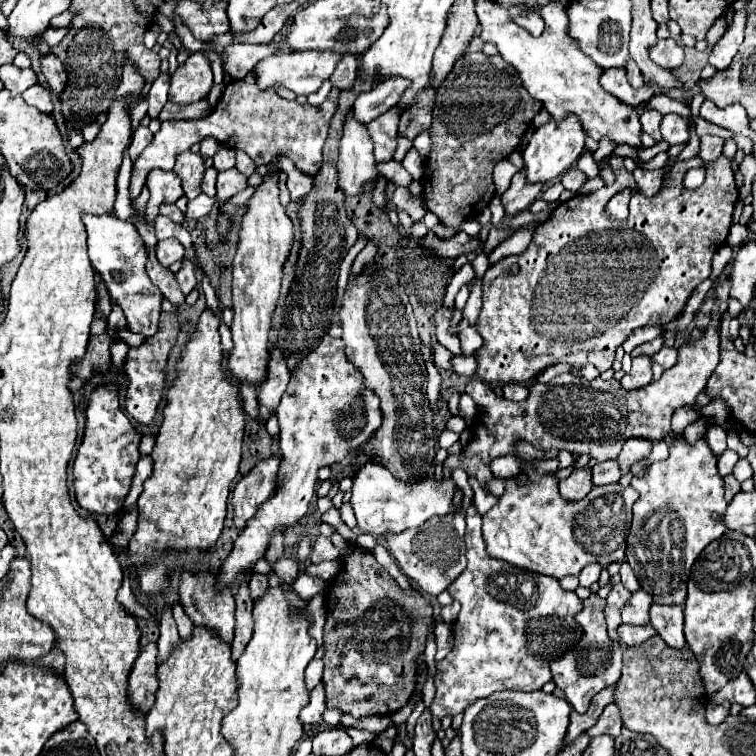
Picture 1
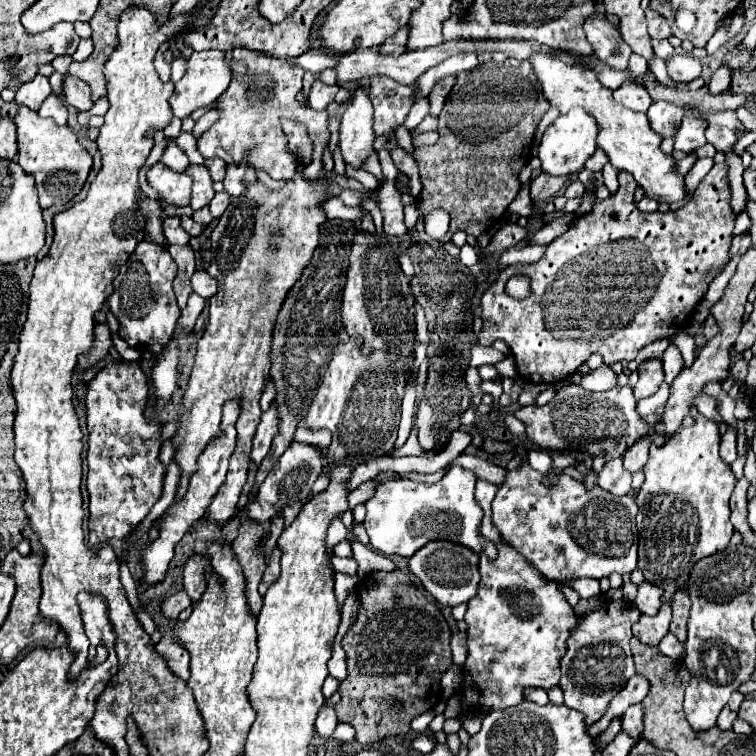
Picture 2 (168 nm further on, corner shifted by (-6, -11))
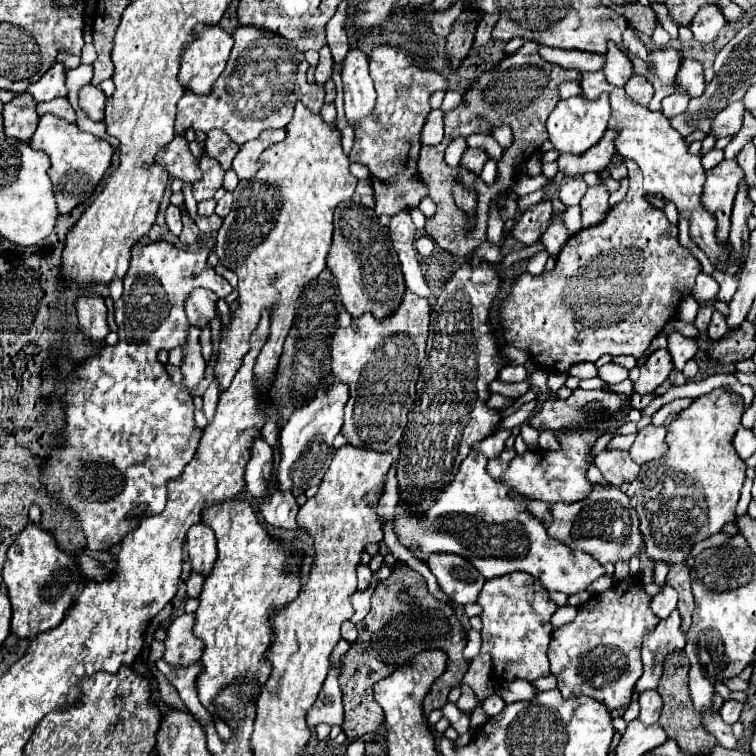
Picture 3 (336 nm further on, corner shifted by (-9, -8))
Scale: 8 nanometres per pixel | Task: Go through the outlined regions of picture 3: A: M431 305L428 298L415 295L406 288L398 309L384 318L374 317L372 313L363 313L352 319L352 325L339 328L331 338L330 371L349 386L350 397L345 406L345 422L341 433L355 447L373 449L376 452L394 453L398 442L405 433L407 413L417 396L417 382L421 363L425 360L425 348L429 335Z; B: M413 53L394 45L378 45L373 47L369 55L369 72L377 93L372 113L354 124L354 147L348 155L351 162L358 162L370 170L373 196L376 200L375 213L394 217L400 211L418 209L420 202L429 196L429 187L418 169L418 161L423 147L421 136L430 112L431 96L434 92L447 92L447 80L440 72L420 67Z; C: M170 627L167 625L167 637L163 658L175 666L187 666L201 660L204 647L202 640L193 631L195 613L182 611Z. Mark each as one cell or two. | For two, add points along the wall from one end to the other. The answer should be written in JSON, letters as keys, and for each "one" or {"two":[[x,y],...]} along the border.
{"A":"one","B":"one","C":"one"}

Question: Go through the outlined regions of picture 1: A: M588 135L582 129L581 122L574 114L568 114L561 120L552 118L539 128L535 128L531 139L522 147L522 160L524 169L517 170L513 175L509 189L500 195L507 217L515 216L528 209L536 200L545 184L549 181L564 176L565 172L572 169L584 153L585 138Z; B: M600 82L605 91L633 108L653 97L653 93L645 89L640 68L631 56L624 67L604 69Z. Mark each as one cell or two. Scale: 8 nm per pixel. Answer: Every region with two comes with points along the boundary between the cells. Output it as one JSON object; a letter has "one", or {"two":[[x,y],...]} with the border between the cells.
{"A":{"two":[[524,167],[525,179],[527,181],[544,185]]},"B":{"two":[[624,67],[628,81],[635,88],[644,89]]}}

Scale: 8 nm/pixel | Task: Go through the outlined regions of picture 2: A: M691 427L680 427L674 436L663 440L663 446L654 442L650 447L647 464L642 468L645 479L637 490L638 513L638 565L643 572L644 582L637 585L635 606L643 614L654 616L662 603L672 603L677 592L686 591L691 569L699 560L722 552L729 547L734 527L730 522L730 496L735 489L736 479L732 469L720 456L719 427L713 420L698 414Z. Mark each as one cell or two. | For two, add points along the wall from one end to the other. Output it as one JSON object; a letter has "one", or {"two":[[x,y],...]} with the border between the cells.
{"A":{"two":[[645,581],[655,584],[662,591],[662,602]]}}

